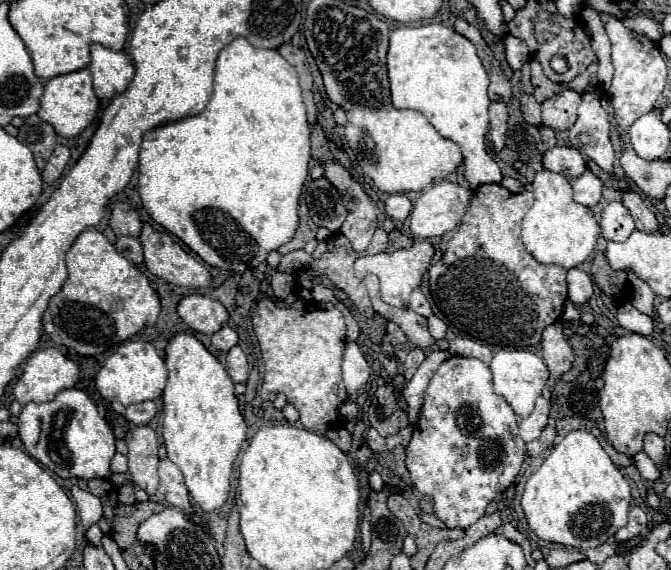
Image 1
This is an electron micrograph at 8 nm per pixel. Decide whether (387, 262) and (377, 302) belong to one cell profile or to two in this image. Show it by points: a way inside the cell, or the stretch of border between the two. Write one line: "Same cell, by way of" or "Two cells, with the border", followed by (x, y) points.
Two cells, with the border (362, 278), (365, 278), (368, 274), (376, 275), (377, 282), (380, 286), (381, 299), (383, 299), (385, 303), (388, 303), (393, 307), (408, 307)

